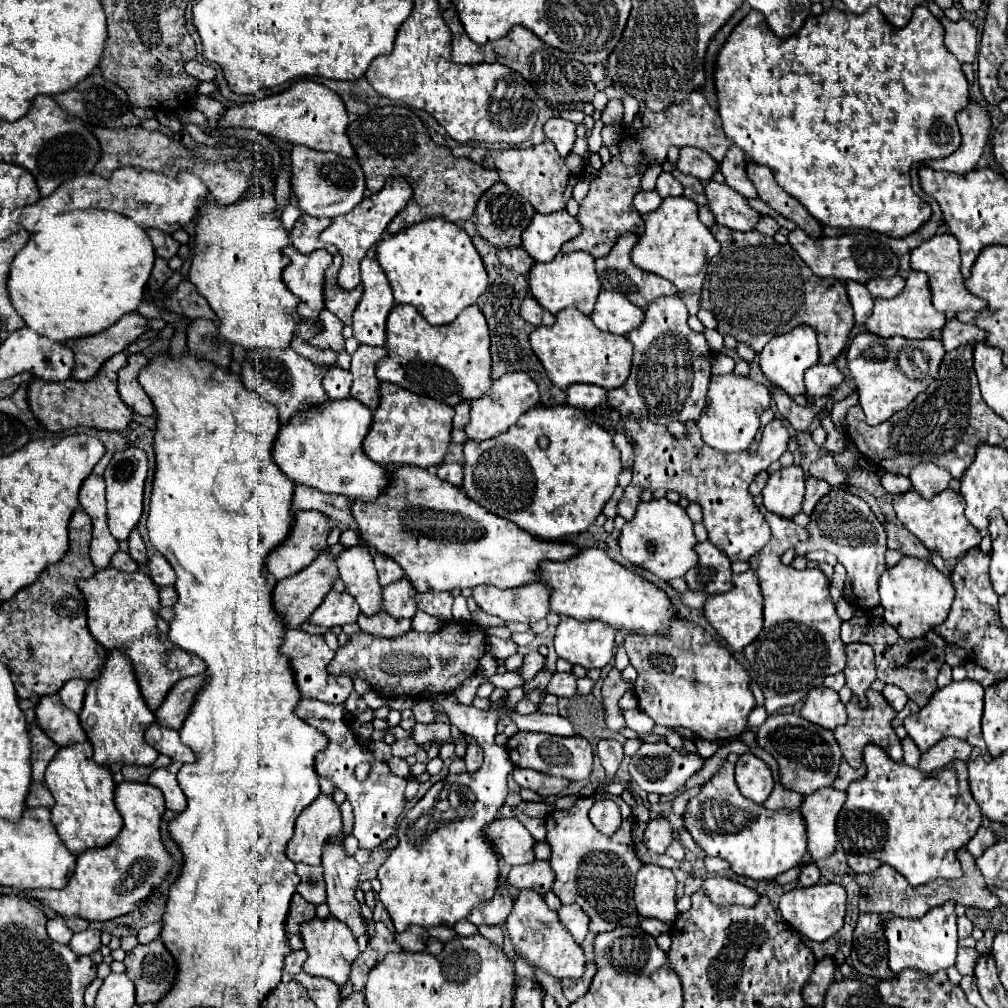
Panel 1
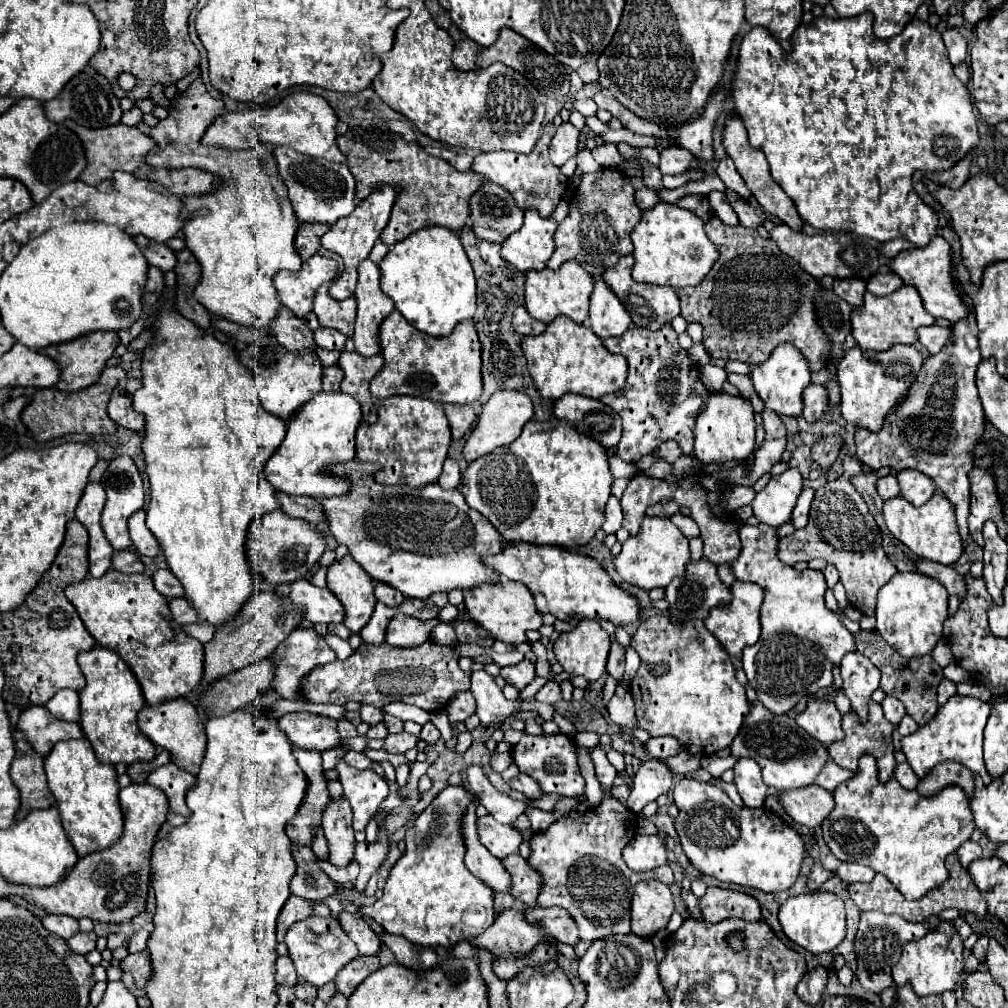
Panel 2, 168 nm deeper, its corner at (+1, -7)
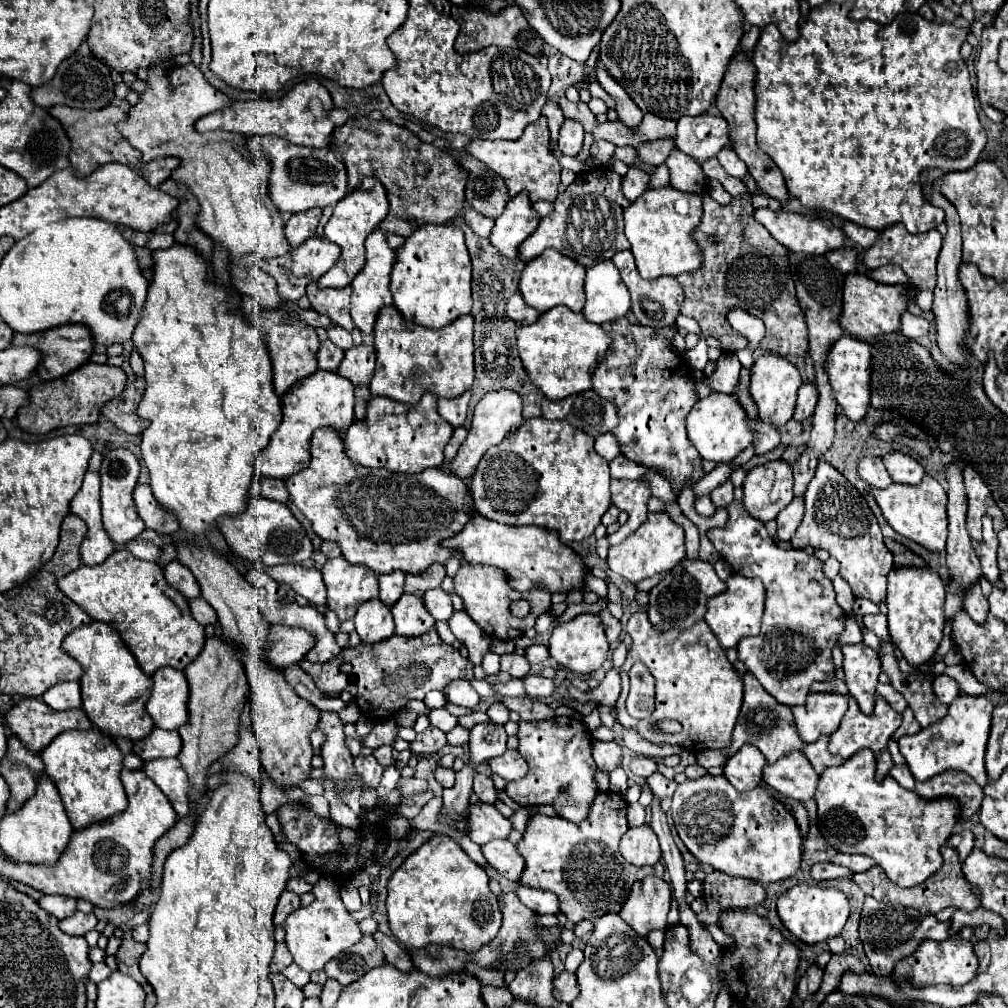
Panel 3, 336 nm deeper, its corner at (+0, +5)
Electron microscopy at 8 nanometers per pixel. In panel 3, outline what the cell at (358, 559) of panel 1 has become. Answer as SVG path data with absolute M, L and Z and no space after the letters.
M336 557L336 559L328 559L322 567L322 577L326 583L326 591L328 591L328 609L332 609L338 617L338 621L348 621L356 615L358 605L366 603L368 599L378 597L378 579L376 573L370 571L368 567L358 567L352 563L346 563L346 559Z

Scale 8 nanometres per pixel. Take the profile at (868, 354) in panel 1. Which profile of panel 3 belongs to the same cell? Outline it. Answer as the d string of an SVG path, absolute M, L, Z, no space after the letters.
M842 335L828 351L824 369L828 373L832 393L842 407L842 413L850 421L860 421L866 415L870 405L870 345L866 341L854 339L850 335Z

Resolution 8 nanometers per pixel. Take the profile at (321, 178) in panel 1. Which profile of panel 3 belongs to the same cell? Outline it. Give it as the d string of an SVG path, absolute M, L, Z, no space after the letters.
M260 137L260 151L272 163L268 177L268 193L278 211L300 213L312 207L336 205L348 193L346 167L332 149L298 147L276 137Z

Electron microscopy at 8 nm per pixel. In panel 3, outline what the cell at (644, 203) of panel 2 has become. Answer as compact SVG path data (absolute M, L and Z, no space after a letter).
M630 167L628 173L622 177L622 195L626 195L630 201L638 199L646 191L648 181L650 181L648 173L644 173L642 169Z

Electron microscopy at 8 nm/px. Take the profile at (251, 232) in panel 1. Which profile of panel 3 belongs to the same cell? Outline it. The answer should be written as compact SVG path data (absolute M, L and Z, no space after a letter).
M158 61L150 67L146 85L148 89L140 93L140 101L130 107L118 129L142 153L146 163L160 155L180 159L172 179L186 183L196 195L202 207L196 225L230 251L230 261L248 253L258 253L264 259L288 253L290 245L284 237L282 217L268 197L270 163L266 159L252 161L242 135L228 131L198 133L194 129L200 117L228 107L230 99L214 89L194 63L170 65Z

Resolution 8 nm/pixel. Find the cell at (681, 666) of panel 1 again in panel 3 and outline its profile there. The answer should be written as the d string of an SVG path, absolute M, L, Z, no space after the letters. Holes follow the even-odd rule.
M636 611L626 625L626 633L632 637L632 645L628 651L628 657L620 669L620 677L622 677L622 693L620 699L616 703L616 717L618 723L626 729L636 729L640 733L640 737L652 741L652 743L678 743L688 751L704 751L704 749L726 749L732 743L732 731L740 713L740 705L742 705L742 679L736 673L734 665L726 659L724 649L718 645L718 639L712 635L710 627L704 621L694 623L694 627L682 631L682 629L670 629L670 631L658 631L652 627L652 623L648 621L646 611ZM634 661L642 661L650 667L654 679L656 679L656 705L654 705L654 713L648 719L634 719L628 715L626 711L626 697L628 697L628 671L634 665ZM658 719L676 719L682 723L682 733L680 735L662 735L656 733L652 729L652 725Z

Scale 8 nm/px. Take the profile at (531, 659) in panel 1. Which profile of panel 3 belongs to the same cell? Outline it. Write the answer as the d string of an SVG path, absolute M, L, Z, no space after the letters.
M508 653L508 655L500 657L500 671L506 671L510 677L524 679L530 671L530 665L528 665L528 659L524 655Z

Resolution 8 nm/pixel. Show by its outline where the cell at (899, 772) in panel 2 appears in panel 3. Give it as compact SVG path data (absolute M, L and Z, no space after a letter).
M894 765L892 769L890 769L890 777L894 777L904 789L914 789L914 777L910 775L910 769L906 767L906 765Z

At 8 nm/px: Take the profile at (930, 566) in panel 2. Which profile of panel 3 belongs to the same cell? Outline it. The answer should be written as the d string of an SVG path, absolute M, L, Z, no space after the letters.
M976 583L970 591L966 591L964 595L964 611L974 619L974 623L982 625L986 621L988 615L988 601L980 591L980 585Z

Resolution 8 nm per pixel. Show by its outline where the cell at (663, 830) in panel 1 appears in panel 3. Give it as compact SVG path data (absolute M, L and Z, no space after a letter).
M648 825L630 827L620 841L620 853L634 867L656 865L662 855L658 837L652 831L652 827L648 827Z

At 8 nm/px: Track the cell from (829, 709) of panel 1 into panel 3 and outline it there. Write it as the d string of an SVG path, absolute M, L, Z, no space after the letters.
M810 693L806 705L792 707L794 725L804 743L814 743L820 735L832 735L848 707L848 695Z

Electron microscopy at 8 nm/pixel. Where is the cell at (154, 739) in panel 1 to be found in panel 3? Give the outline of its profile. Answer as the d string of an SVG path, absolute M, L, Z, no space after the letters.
M162 667L154 675L152 695L146 703L146 711L154 719L156 727L172 731L188 721L188 681L184 671L174 667Z

